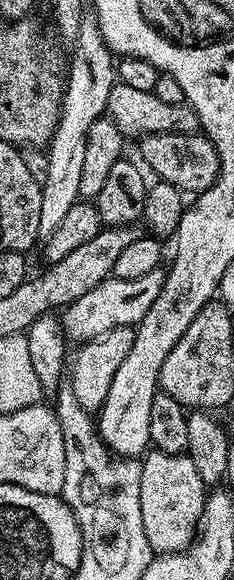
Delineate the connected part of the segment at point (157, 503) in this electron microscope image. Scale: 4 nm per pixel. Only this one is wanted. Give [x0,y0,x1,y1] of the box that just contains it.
[140,450,208,554]

